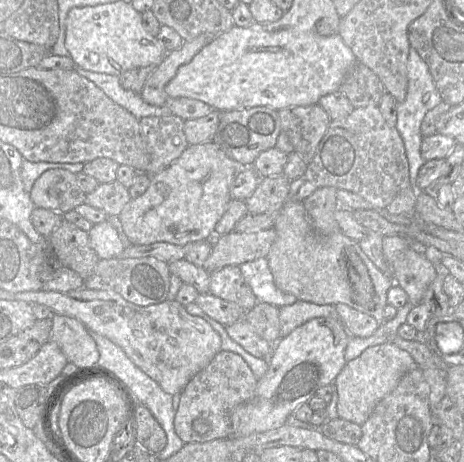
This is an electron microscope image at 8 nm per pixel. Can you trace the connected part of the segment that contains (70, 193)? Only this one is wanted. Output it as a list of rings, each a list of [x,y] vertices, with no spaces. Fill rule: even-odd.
[[[51,168],[43,172],[29,192],[35,208],[64,214],[84,203],[86,194],[77,184],[76,174]]]

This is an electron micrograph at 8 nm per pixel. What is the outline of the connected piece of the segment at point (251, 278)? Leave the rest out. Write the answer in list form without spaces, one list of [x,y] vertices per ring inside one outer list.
[[[267,258],[247,262],[239,268],[258,303],[267,303],[281,308],[298,300],[295,296],[276,287]]]

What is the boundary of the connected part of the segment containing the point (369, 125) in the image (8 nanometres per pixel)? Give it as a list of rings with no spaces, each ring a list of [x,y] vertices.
[[[369,105],[355,108],[346,118],[331,120],[306,172],[291,181],[286,202],[303,202],[321,187],[333,187],[363,197],[378,211],[409,186],[409,164],[403,139],[396,127],[387,124],[379,106]]]

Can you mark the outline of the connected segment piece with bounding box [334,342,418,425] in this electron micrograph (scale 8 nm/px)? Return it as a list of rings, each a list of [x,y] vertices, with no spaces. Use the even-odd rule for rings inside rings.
[[[393,342],[367,348],[360,356],[346,362],[334,380],[338,393],[338,416],[362,425],[376,405],[397,386],[403,375],[417,367],[413,357]]]

